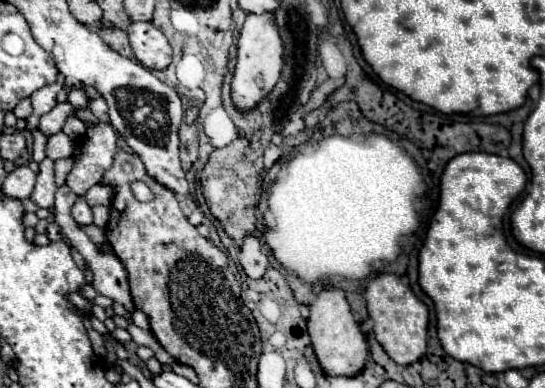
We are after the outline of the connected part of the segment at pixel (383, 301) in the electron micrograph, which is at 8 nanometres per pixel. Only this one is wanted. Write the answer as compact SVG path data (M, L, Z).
M382 274L370 280L366 288L368 316L374 320L374 336L384 352L400 366L420 360L426 352L426 328L428 328L428 306L420 302L414 292L400 282L394 274Z

